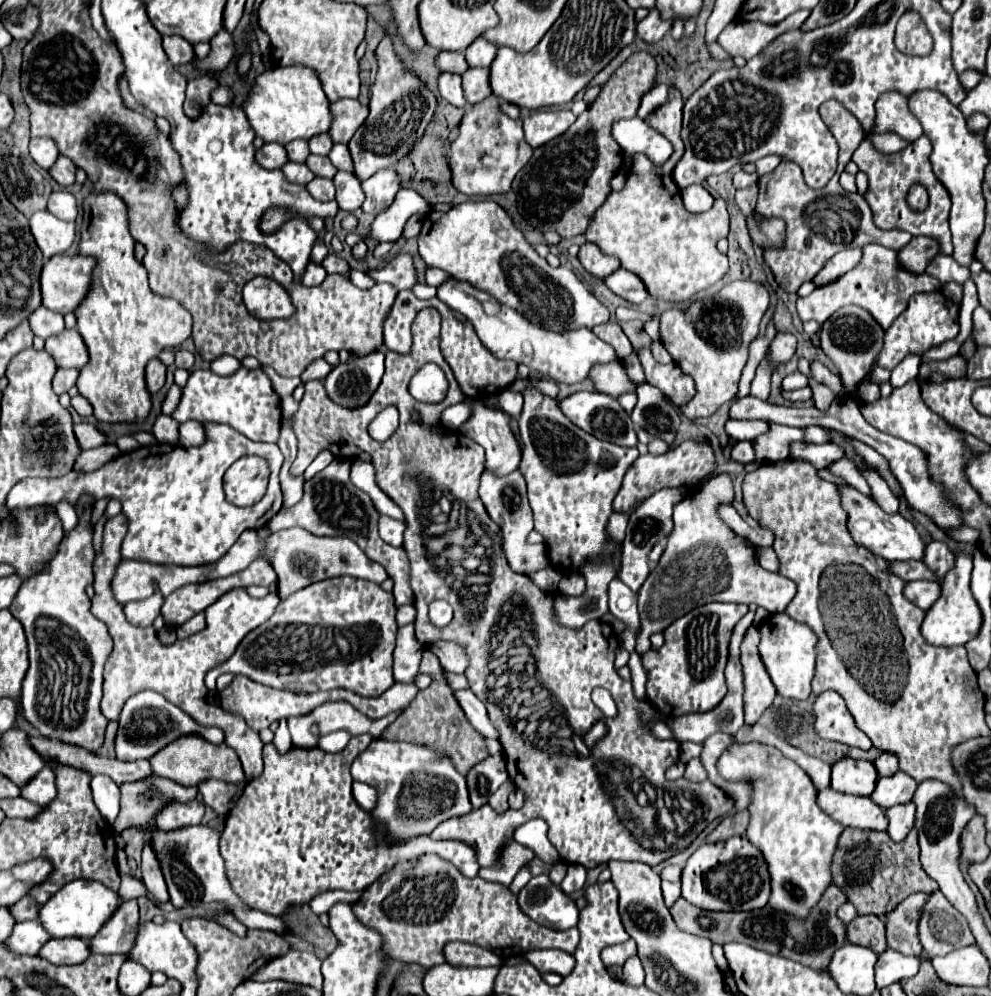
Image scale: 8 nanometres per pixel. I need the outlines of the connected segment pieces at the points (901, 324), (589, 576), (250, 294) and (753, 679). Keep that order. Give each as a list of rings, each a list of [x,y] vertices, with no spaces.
[[[942,292],[918,294],[916,298],[910,298],[908,310],[904,310],[904,314],[900,314],[900,318],[896,318],[896,322],[886,330],[884,350],[880,352],[878,366],[886,368],[886,370],[894,370],[906,356],[910,356],[910,354],[922,356],[926,350],[940,346],[942,342],[954,340],[960,332],[960,326],[956,322],[958,312],[960,312],[958,306],[948,302]]]
[[[592,560],[582,568],[581,573],[586,580],[586,594],[576,596],[576,598],[556,594],[556,620],[570,628],[582,628],[590,620],[604,618],[604,614],[608,612],[608,584],[616,576],[616,568],[606,560],[600,560],[600,562]]]
[[[256,278],[244,288],[244,304],[248,312],[260,320],[288,318],[294,314],[288,292],[270,278]]]
[[[752,626],[744,638],[742,646],[742,666],[744,666],[744,710],[746,710],[746,726],[754,726],[766,708],[772,706],[776,698],[776,688],[764,668],[764,662],[758,652],[760,630]]]

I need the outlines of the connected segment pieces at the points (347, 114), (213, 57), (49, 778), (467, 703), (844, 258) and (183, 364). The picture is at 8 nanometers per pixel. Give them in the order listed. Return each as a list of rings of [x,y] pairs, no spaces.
[[[344,98],[344,100],[334,102],[332,112],[336,114],[336,118],[332,122],[330,136],[334,142],[342,142],[342,144],[350,142],[354,132],[360,128],[360,124],[368,116],[368,108],[352,98]]]
[[[220,30],[212,40],[210,40],[210,54],[204,60],[196,60],[196,66],[202,72],[220,72],[224,70],[230,60],[236,58],[236,46],[232,44],[232,34],[228,34],[226,30]]]
[[[44,766],[28,786],[22,788],[22,796],[28,798],[30,802],[36,802],[40,806],[48,806],[56,798],[56,774],[52,768]]]
[[[458,690],[456,698],[460,698],[460,706],[466,714],[466,718],[470,720],[470,724],[484,734],[486,738],[494,738],[500,740],[500,734],[496,730],[496,726],[490,722],[488,714],[486,714],[486,706],[476,698],[476,694],[472,690]]]
[[[860,248],[842,250],[840,254],[836,254],[836,258],[832,258],[832,262],[828,262],[828,266],[824,266],[824,270],[820,270],[820,274],[814,278],[814,284],[824,286],[828,282],[834,282],[836,278],[840,278],[840,274],[846,274],[848,270],[852,270],[852,266],[860,262],[860,258],[862,258]]]
[[[179,348],[176,349],[175,355],[175,364],[177,368],[183,368],[186,370],[192,369],[195,362],[195,354]]]

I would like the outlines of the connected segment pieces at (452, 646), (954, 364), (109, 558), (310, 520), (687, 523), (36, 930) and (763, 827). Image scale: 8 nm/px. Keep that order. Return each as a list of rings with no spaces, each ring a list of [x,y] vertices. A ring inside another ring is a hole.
[[[434,642],[430,646],[430,650],[438,656],[444,670],[454,672],[454,674],[464,674],[466,672],[468,654],[466,654],[464,648],[460,648],[460,644],[456,644],[456,642]]]
[[[958,356],[950,358],[950,360],[944,360],[944,362],[928,362],[928,364],[922,364],[920,366],[920,378],[928,378],[928,370],[948,370],[948,374],[952,374],[952,378],[960,378],[964,376],[964,366],[966,366],[966,360]]]
[[[124,514],[110,518],[104,526],[102,550],[94,558],[94,590],[96,590],[96,594],[92,598],[92,614],[108,626],[110,636],[114,638],[114,650],[112,650],[112,654],[106,662],[106,670],[104,670],[102,714],[106,716],[106,720],[118,720],[120,710],[130,696],[134,696],[142,690],[154,690],[154,692],[162,694],[168,702],[172,702],[174,706],[182,708],[186,714],[196,718],[196,722],[200,722],[204,726],[220,728],[224,732],[224,742],[236,750],[236,754],[244,766],[246,778],[252,780],[252,778],[260,776],[262,774],[262,746],[264,746],[264,742],[252,728],[248,728],[248,724],[244,722],[242,716],[238,716],[238,714],[234,716],[234,714],[230,714],[218,706],[210,706],[206,702],[208,688],[204,684],[204,676],[212,666],[226,662],[234,654],[240,640],[250,630],[264,624],[274,614],[276,606],[280,604],[278,592],[270,592],[264,598],[252,598],[244,588],[230,590],[226,596],[218,598],[216,604],[208,606],[208,626],[202,632],[198,632],[190,638],[184,638],[184,640],[176,640],[174,644],[166,646],[160,642],[154,626],[148,626],[148,628],[132,626],[124,616],[122,604],[116,602],[112,596],[112,578],[114,578],[116,568],[122,560],[120,546],[122,546],[126,532],[128,532],[128,520],[124,518]]]
[[[336,458],[330,466],[326,466],[320,474],[316,474],[316,478],[312,478],[310,482],[304,484],[304,498],[286,508],[280,510],[280,514],[276,514],[276,518],[272,518],[272,522],[268,522],[268,530],[274,534],[278,530],[284,528],[292,528],[292,526],[300,526],[308,532],[312,532],[314,536],[346,536],[354,542],[358,542],[358,546],[366,552],[366,556],[370,560],[380,562],[388,576],[394,580],[394,598],[396,598],[396,606],[402,604],[410,604],[412,602],[412,588],[410,588],[410,566],[408,566],[408,556],[402,548],[394,548],[388,546],[380,536],[378,536],[378,510],[374,508],[370,496],[362,490],[358,490],[352,482],[350,482],[350,460],[348,458]],[[340,466],[344,466],[344,482],[340,482]]]
[[[718,474],[674,506],[674,530],[668,546],[638,592],[640,630],[636,652],[650,650],[650,636],[666,630],[674,620],[706,602],[756,604],[768,612],[784,612],[796,594],[796,584],[780,574],[766,572],[756,558],[754,546],[738,536],[718,516],[718,506],[732,504],[734,486],[728,474]]]
[[[28,920],[28,922],[18,922],[16,930],[12,936],[6,940],[16,954],[28,954],[28,956],[38,956],[40,948],[50,940],[52,936],[46,932],[40,920]]]
[[[730,746],[730,750],[718,760],[718,770],[726,780],[742,780],[748,778],[748,774],[754,780],[752,804],[748,808],[750,826],[746,836],[768,862],[768,872],[772,874],[770,906],[776,912],[784,912],[800,920],[808,918],[824,890],[832,884],[830,864],[844,826],[836,824],[820,810],[816,804],[818,790],[810,776],[772,746]]]

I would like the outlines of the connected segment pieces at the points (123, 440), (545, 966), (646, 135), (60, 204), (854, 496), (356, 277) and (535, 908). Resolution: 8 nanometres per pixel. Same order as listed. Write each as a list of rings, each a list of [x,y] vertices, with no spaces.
[[[122,436],[116,440],[121,453],[128,453],[140,447],[140,444],[132,436]]]
[[[532,950],[532,952],[524,954],[524,956],[542,974],[554,972],[554,974],[568,976],[572,972],[572,968],[574,968],[574,956],[564,954],[560,950]]]
[[[642,118],[616,122],[612,134],[626,154],[646,154],[656,166],[664,164],[672,154],[672,144],[662,134],[652,130]]]
[[[66,190],[52,192],[52,194],[50,194],[48,210],[50,210],[52,214],[56,214],[60,220],[68,220],[68,222],[74,222],[76,216],[78,216],[76,198],[74,198],[70,192],[66,192]]]
[[[838,486],[838,490],[842,494],[842,506],[844,510],[848,510],[848,516],[850,516],[848,530],[856,542],[860,542],[862,546],[866,546],[868,550],[872,550],[874,554],[886,560],[902,560],[902,562],[906,560],[922,562],[924,560],[926,542],[910,520],[906,520],[900,514],[886,514],[874,500],[860,494],[852,486]]]
[[[350,270],[350,282],[352,282],[352,284],[356,284],[358,288],[362,288],[362,290],[368,290],[368,288],[372,288],[372,286],[374,286],[372,278],[370,278],[370,276],[366,276],[364,272],[358,272],[358,270]]]
[[[548,874],[534,876],[518,894],[518,904],[524,914],[542,926],[568,930],[578,924],[578,906],[556,886]]]

